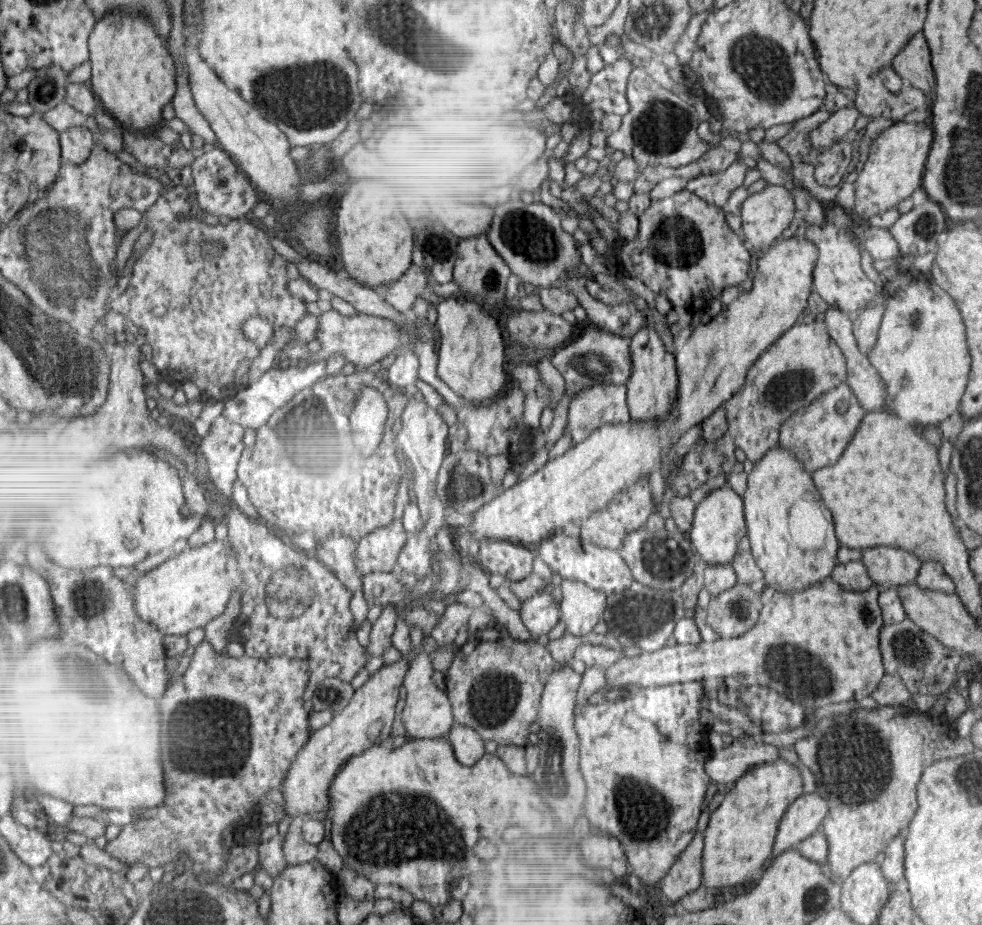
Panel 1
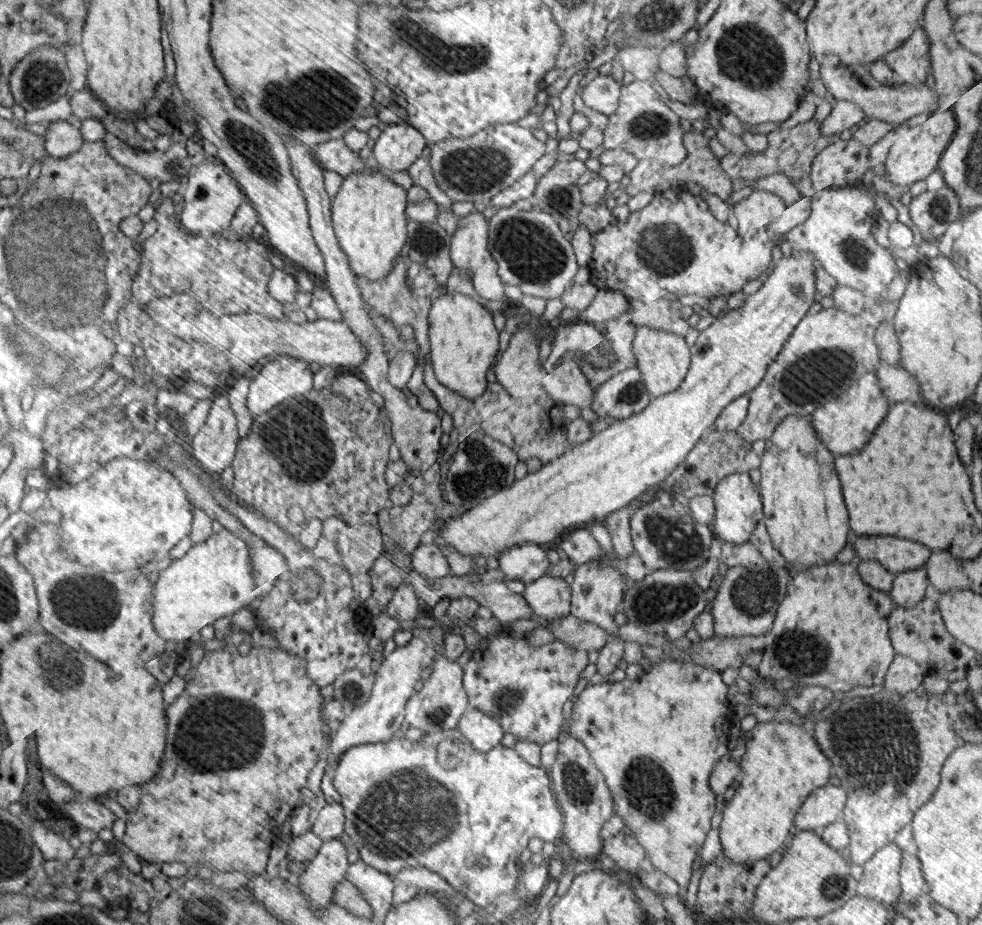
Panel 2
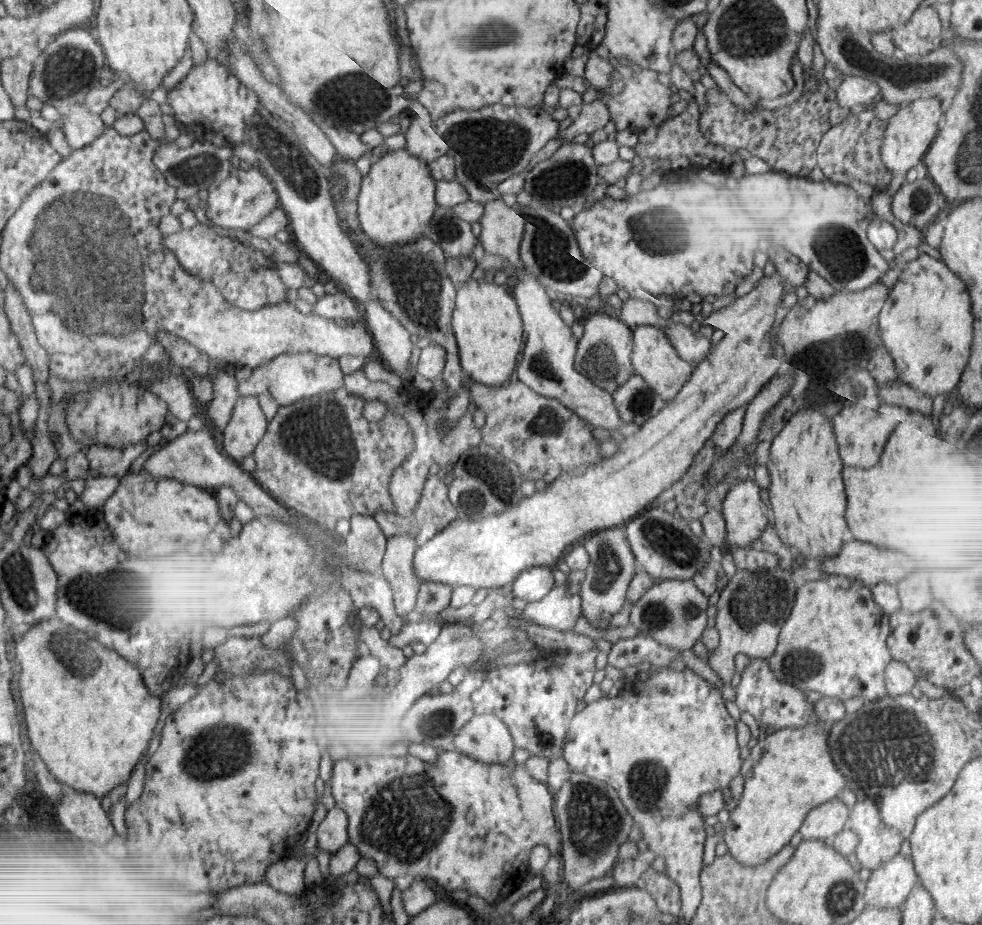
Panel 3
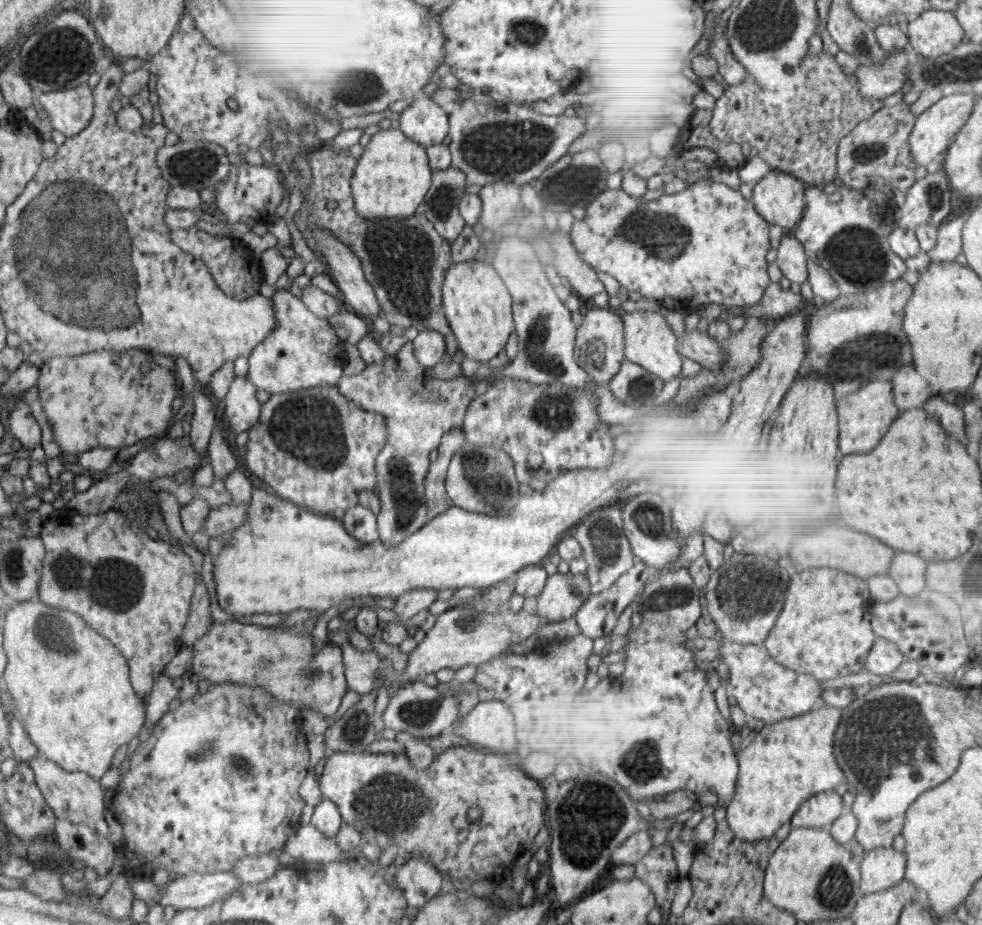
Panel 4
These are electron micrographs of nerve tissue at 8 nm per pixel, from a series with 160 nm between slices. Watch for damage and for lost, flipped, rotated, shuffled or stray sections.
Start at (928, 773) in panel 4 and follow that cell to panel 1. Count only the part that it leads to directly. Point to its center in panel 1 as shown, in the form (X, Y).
(867, 763)

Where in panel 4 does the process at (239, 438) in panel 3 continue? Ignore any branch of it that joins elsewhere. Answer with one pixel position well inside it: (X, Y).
(242, 408)

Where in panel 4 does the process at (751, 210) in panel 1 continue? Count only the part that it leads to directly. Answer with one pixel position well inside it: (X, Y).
(780, 198)

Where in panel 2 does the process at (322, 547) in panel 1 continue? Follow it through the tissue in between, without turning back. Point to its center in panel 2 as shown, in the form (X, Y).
(359, 539)

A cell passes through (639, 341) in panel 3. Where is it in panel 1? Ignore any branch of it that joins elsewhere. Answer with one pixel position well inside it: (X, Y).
(653, 387)

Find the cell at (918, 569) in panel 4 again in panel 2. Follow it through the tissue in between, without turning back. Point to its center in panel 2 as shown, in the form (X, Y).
(909, 588)

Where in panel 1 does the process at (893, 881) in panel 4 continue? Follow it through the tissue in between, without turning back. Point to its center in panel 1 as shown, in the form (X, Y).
(865, 892)

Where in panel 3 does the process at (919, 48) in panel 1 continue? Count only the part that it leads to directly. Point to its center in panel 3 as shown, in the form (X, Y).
(922, 33)

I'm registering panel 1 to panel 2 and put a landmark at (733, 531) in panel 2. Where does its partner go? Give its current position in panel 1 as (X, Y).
(722, 539)

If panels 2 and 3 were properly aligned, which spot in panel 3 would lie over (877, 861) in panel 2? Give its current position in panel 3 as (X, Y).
(877, 876)

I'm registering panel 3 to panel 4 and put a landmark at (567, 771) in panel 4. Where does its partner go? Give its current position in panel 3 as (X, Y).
(578, 778)

